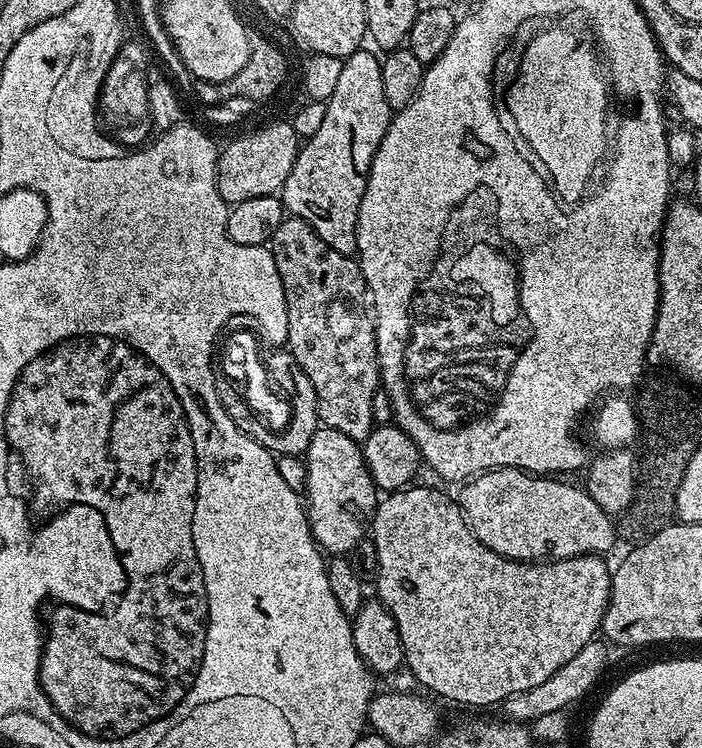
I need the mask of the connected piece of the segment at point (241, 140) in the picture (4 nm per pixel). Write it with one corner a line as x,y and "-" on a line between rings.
270,122
257,132
248,132
219,149
216,158
216,185
224,203
231,206
246,198
275,196
283,189
296,161
298,137
291,123

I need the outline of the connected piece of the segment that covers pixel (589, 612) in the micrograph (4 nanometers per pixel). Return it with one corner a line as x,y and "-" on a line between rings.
409,486
394,492
389,492
376,505
376,512
372,516
370,525
370,539
377,548
377,572
374,579
375,595
381,604
384,604
394,614
394,622
398,622
398,634
402,638
404,647
404,664
412,671
412,676
433,697
441,696
444,700
453,700
456,704
469,704
472,708
484,708
487,704
503,705
506,698
514,694
522,694
522,690
530,690
554,670
562,670
582,646
597,639
604,623
604,611
610,598
612,589
612,572
603,564
599,555
575,556
565,560
545,559
543,562
529,562
527,560
508,560
502,554
494,554
474,535
460,511
460,505
444,492
436,488
416,488

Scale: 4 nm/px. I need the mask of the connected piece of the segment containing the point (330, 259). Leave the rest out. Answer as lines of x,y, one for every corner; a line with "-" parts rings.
289,215
280,225
278,230
274,230
270,241
272,257
274,258
274,266
278,266
278,274
282,278
282,290
286,294
286,310
290,318
290,330
288,331
287,351
292,353
294,362
298,362
298,366
302,370
302,374
306,374
306,378
310,378
310,386
314,386
314,394
316,395
316,415
319,423
330,430
338,430
338,434
346,434
346,438
357,442
363,442
374,427
374,394
381,387
380,382
380,363
376,357
376,321
374,313
370,307
370,293
368,291
368,283
364,280
364,275
360,269
359,263
352,256
342,254
338,250
334,250
330,246
326,246
326,242
322,242
322,238
318,238
318,234
313,228
300,220
294,215

